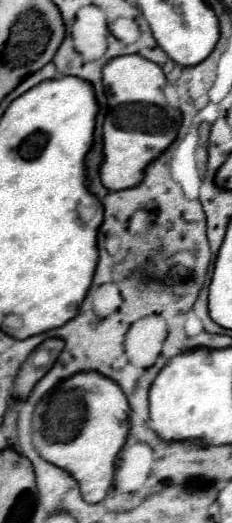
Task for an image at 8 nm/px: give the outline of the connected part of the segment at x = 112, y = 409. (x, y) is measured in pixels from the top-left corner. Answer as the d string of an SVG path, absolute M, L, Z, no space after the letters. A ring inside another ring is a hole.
M98 371L76 373L48 391L34 411L32 441L50 463L66 469L78 481L84 501L100 503L114 479L114 461L126 443L130 421L128 401L120 385Z

